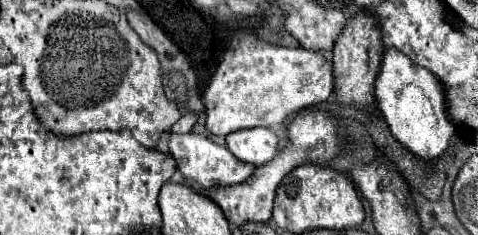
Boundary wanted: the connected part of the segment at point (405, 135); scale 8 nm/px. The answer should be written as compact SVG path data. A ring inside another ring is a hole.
M384 50L382 74L378 74L376 86L376 100L390 126L392 136L416 158L426 162L436 160L450 148L456 128L448 120L444 110L442 84L430 70L414 64L398 50Z

